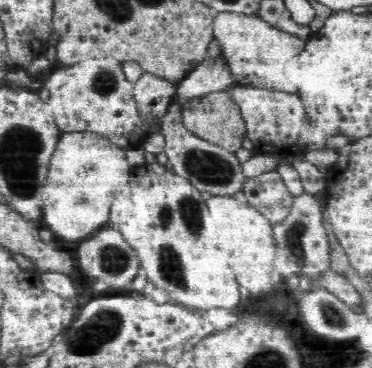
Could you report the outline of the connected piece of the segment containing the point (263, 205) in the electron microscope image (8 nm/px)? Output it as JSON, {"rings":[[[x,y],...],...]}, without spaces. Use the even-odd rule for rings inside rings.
{"rings":[[[274,170],[247,177],[241,196],[267,216],[272,224],[282,222],[290,214],[294,198],[287,193],[286,183],[282,181],[280,173]]]}

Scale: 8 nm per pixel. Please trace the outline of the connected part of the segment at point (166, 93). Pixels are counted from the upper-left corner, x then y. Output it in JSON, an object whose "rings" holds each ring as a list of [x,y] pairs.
{"rings":[[[144,72],[134,83],[133,91],[146,134],[159,131],[160,120],[174,100],[177,85],[175,82],[170,83],[159,76]]]}

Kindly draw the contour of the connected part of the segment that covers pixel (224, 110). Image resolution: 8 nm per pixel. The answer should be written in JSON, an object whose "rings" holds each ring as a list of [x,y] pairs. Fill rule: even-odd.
{"rings":[[[216,91],[208,95],[195,97],[187,101],[185,105],[183,123],[196,136],[217,144],[230,152],[236,152],[242,148],[242,142],[247,137],[247,125],[244,124],[240,107],[228,95],[228,91]]]}

